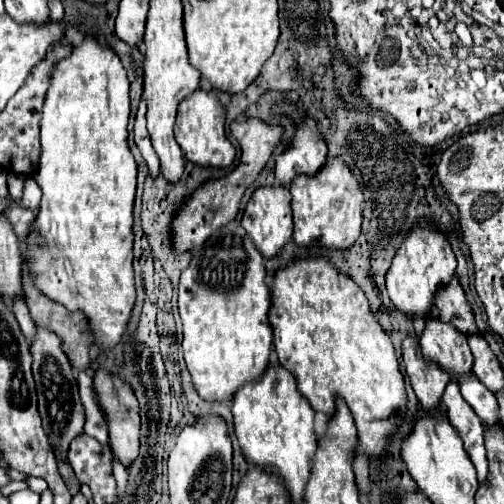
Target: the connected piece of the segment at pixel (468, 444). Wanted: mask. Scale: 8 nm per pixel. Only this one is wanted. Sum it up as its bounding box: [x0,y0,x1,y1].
[444,381,488,483]

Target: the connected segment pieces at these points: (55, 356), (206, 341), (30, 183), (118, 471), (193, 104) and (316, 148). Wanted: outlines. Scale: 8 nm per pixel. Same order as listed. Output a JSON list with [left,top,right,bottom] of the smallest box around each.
[[30,327,84,495],[178,223,272,403],[22,177,42,209],[114,459,128,497],[174,89,236,169],[274,117,328,187]]

